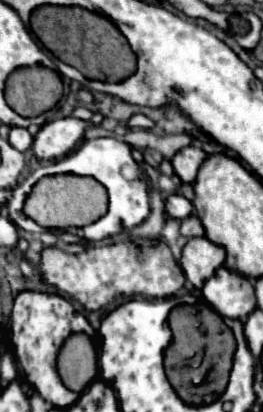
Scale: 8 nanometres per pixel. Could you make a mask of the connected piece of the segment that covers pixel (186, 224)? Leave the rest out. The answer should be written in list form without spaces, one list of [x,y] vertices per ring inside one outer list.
[[[188,216],[180,222],[180,234],[184,234],[186,238],[194,238],[194,236],[204,236],[204,226],[200,222],[198,216]]]

